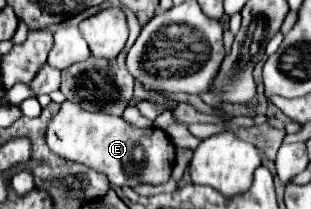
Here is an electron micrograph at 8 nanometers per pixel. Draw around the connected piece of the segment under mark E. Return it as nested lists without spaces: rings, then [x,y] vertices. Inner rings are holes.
[[[64,101],[58,115],[48,123],[46,145],[52,153],[102,171],[116,187],[136,187],[140,183],[166,183],[174,165],[174,145],[162,129],[136,129],[122,117],[108,117],[106,113],[88,113],[80,105]]]

